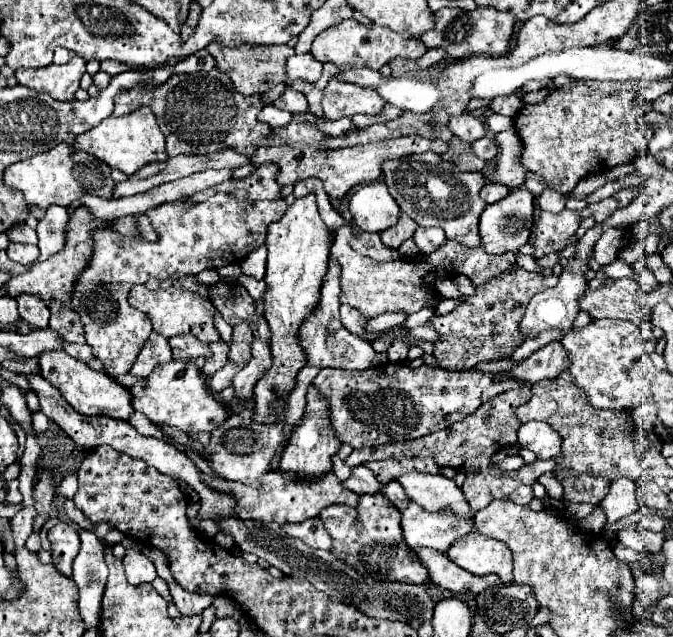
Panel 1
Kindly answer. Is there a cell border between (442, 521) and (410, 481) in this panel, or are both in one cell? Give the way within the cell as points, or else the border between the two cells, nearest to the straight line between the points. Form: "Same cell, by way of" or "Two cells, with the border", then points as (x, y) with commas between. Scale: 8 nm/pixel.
Two cells, with the border (412, 501), (419, 504), (427, 512), (451, 511), (460, 519), (473, 522)

